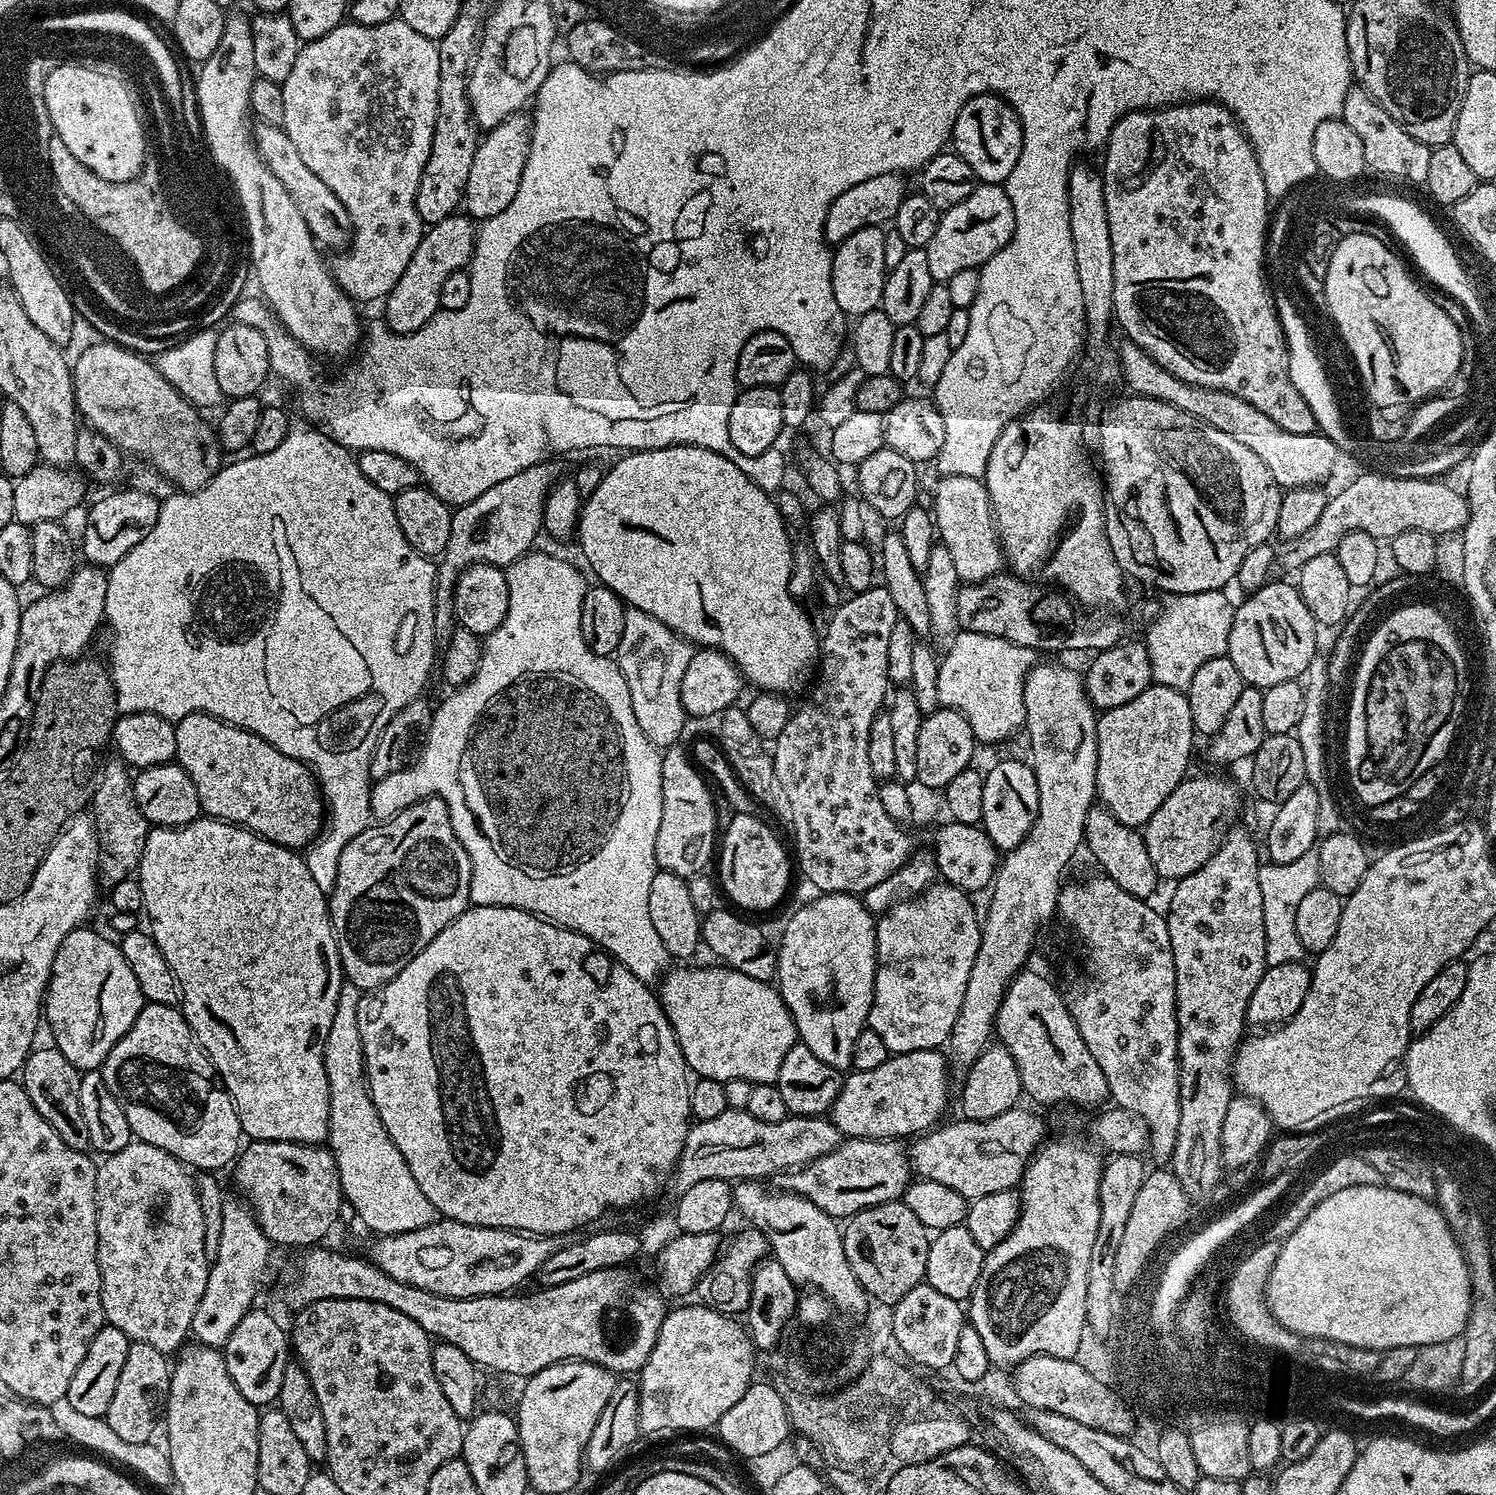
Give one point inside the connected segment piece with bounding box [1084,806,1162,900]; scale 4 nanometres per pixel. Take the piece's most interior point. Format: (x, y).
(1121, 850)

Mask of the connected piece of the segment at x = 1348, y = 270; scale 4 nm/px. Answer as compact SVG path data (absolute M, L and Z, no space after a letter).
M1350 233L1348 235L1341 235L1336 241L1336 249L1328 263L1328 269L1322 279L1328 284L1328 299L1327 308L1332 309L1333 314L1336 316L1337 322L1344 328L1344 337L1346 342L1353 350L1354 358L1360 364L1362 371L1368 376L1368 383L1365 385L1365 390L1368 392L1369 397L1376 403L1377 409L1383 408L1396 408L1399 404L1410 404L1409 406L1416 406L1419 404L1426 394L1443 393L1445 389L1452 384L1456 379L1458 373L1462 368L1464 353L1466 345L1464 340L1460 337L1460 328L1452 321L1452 316L1443 308L1440 302L1430 302L1426 298L1426 291L1423 287L1419 288L1416 285L1416 280L1410 273L1404 269L1404 264L1383 244L1373 233Z

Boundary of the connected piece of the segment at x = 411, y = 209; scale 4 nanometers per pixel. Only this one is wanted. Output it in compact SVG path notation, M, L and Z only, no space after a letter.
M402 19L387 20L378 26L362 26L345 22L338 25L330 34L326 34L317 40L307 41L301 47L298 58L294 58L294 67L290 69L290 78L286 78L280 85L282 90L282 103L284 108L284 133L294 142L298 154L306 166L318 178L322 180L334 192L338 202L346 208L346 214L352 223L352 239L346 254L340 260L340 268L331 269L332 277L336 279L336 285L343 292L351 296L353 301L377 300L383 301L390 290L402 278L402 270L410 266L410 258L414 258L414 250L418 250L418 242L424 236L426 225L420 219L420 211L416 209L416 195L418 194L418 182L422 178L422 170L426 166L426 158L430 158L430 146L434 142L434 122L438 118L438 50L439 43L422 34L418 30L410 30Z

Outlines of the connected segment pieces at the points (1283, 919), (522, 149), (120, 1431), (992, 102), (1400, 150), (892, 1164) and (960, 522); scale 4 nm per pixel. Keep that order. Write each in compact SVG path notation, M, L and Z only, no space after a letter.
M1313 850L1294 858L1289 864L1264 862L1260 865L1258 886L1262 890L1262 918L1266 926L1266 958L1268 965L1285 965L1286 962L1299 963L1305 957L1302 942L1298 942L1298 930L1294 918L1298 918L1298 906L1310 890L1321 887L1319 851Z
M524 114L509 116L496 128L489 129L485 136L488 137L485 140L483 137L477 143L474 162L470 162L470 178L466 178L462 201L463 211L476 222L483 222L502 214L502 210L506 210L510 206L510 202L514 202L514 194L518 194L518 186L522 182L522 170L526 166L528 147L532 137L529 117Z
M137 1340L129 1343L126 1350L126 1363L122 1365L122 1375L118 1377L118 1386L114 1389L114 1398L106 1417L107 1431L118 1434L122 1442L147 1445L146 1442L156 1432L156 1423L161 1423L168 1406L170 1382L173 1365L168 1364L169 1357L162 1350L154 1350L146 1342Z
M975 96L965 102L951 124L951 147L974 170L977 181L1003 185L1022 154L1022 126L1016 111L1000 96Z
M1353 87L1346 94L1342 118L1358 138L1362 138L1364 163L1369 169L1381 172L1384 176L1397 176L1400 180L1409 180L1418 186L1424 184L1426 169L1430 166L1432 149L1426 144L1419 144L1381 104L1376 103L1363 88Z
M845 1139L832 1152L797 1168L783 1177L783 1187L806 1198L822 1209L827 1216L847 1218L870 1206L899 1200L908 1188L914 1173L910 1152L899 1139L858 1140Z
M945 476L939 481L936 497L930 503L939 543L950 550L954 558L954 570L958 570L961 581L976 586L987 582L1002 568L1002 545L998 539L998 525L992 518L992 502L984 488L983 479L965 476Z

